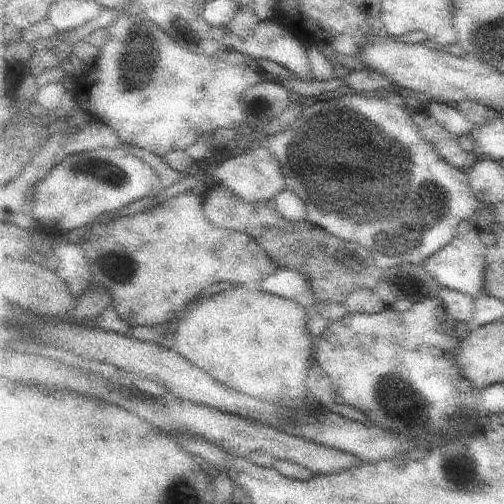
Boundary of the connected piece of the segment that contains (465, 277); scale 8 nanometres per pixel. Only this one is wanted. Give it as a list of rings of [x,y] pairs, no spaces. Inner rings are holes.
[[[473,220],[462,221],[450,244],[435,252],[424,264],[425,271],[436,279],[441,287],[451,288],[476,300],[485,294],[485,268],[487,267],[487,245],[479,237],[482,229]]]

